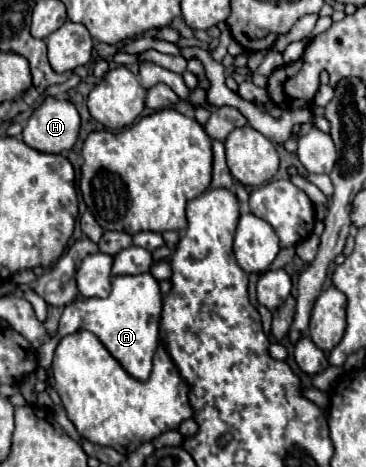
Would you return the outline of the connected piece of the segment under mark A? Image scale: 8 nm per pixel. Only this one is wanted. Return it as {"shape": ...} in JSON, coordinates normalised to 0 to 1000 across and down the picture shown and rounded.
{"shape":[[[415,587],[317,591],[306,600],[306,625],[290,638],[202,642],[175,662],[153,722],[134,724],[101,749],[104,779],[131,797],[167,724],[224,702],[251,711],[290,741],[290,749],[339,784],[339,792],[355,805],[377,814],[404,814],[415,797],[415,762],[437,728],[437,677],[443,677],[443,625]]]}

